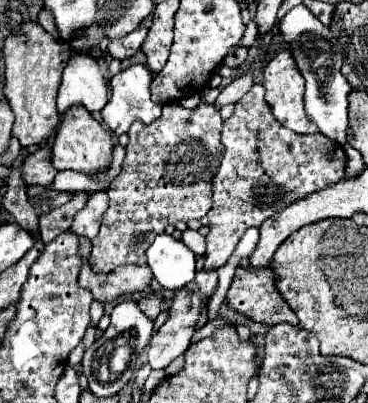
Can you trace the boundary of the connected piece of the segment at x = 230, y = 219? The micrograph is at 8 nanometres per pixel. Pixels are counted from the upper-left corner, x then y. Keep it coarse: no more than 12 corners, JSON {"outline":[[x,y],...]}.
{"outline":[[254,84],[224,122],[206,270],[250,226],[344,178],[346,152],[284,128]]}

